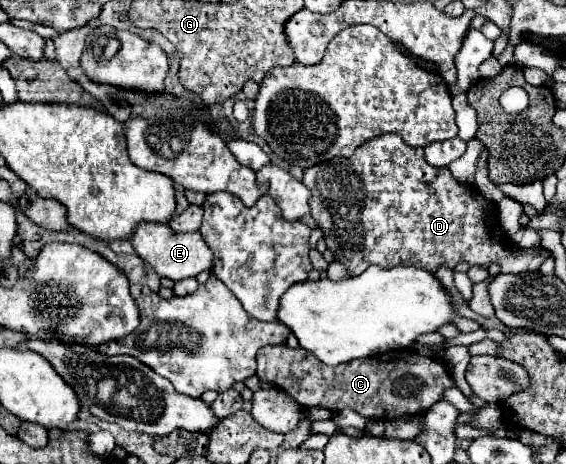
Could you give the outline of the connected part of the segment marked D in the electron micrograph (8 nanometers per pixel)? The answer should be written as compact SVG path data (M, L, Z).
M381 135L363 143L349 159L335 157L305 169L303 183L311 191L311 215L323 231L327 249L335 255L335 261L343 263L351 271L351 275L361 275L369 265L379 265L385 269L413 265L435 275L441 265L455 269L461 261L481 267L499 263L503 273L521 273L537 271L545 257L549 257L547 253L535 255L533 249L527 249L517 257L511 255L509 241L495 237L489 225L489 219L497 219L493 213L495 205L471 185L461 185L455 181L447 167L429 165L423 159L423 149L409 147L399 135Z

